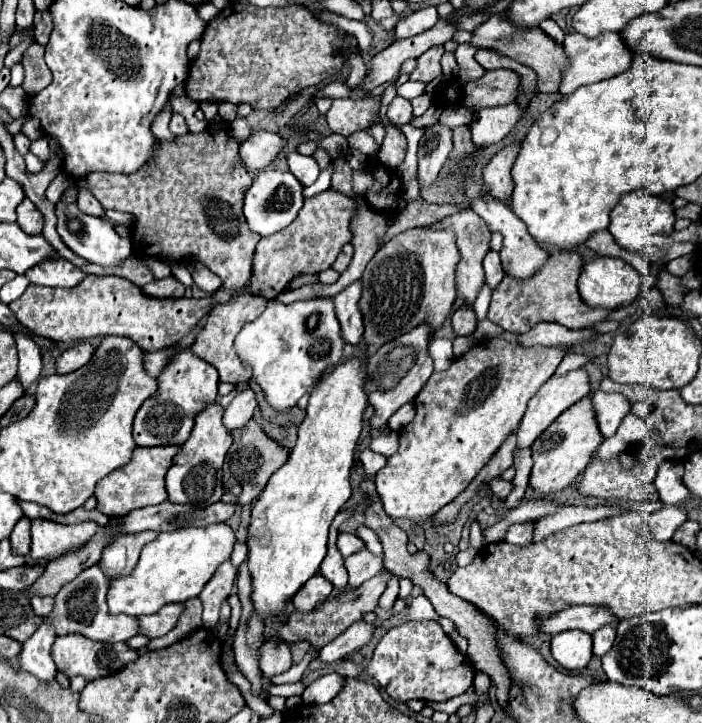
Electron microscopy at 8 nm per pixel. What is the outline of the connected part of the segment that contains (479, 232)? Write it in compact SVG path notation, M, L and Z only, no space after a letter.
M466 209L462 213L456 213L432 227L452 227L456 231L456 237L458 237L458 249L460 249L460 263L458 263L458 271L456 271L456 289L458 293L462 295L464 303L466 305L472 305L476 295L478 295L478 289L480 285L484 283L484 269L482 269L482 259L484 255L490 251L490 229L486 227L484 219L480 215L476 215L472 209Z

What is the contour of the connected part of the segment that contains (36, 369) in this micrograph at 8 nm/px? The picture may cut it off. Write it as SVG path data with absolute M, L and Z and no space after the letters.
M16 335L16 345L18 345L18 355L20 355L16 379L26 391L32 385L32 381L40 377L42 359L40 359L38 345L32 339L26 339L26 335Z

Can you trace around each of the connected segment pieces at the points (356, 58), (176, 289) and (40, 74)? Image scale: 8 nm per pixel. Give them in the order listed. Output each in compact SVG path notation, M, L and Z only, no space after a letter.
M358 51L354 55L348 55L348 65L350 65L350 77L348 77L346 85L348 87L362 85L362 77L366 75L366 71L364 71L364 63L362 63L362 57Z
M166 277L166 279L156 279L148 283L146 287L142 287L142 293L156 299L168 299L168 297L178 299L178 297L184 297L184 285L174 277Z
M34 43L34 47L30 47L30 51L26 51L26 59L22 61L24 71L26 71L22 89L28 95L36 95L46 87L46 83L52 83L52 73L46 67L44 57L40 53L44 53L44 47Z

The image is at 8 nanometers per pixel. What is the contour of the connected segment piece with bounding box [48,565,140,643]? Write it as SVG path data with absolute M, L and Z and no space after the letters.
M98 565L82 571L74 581L66 583L54 603L54 611L48 615L52 621L52 627L56 635L70 635L78 633L84 635L92 641L104 641L104 643L118 643L118 641L128 641L130 637L138 635L138 619L130 615L110 615L106 607L106 587L108 587L108 577L102 575L102 569Z

